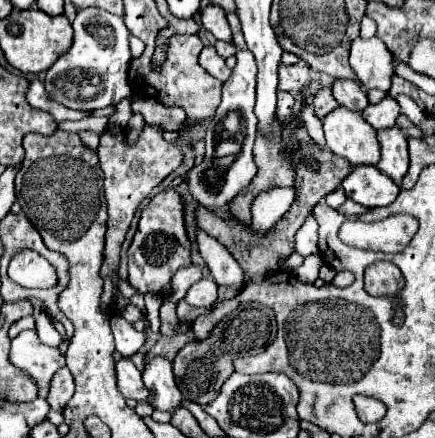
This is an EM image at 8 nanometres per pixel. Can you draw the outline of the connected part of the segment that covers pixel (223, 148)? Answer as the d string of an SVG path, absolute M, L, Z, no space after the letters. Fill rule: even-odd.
M237 51L237 65L231 77L223 83L223 101L207 127L207 153L201 165L195 165L185 173L189 179L191 195L205 205L207 209L217 209L227 205L249 181L255 177L257 167L253 163L253 141L255 141L255 125L257 119L253 115L255 107L255 77L257 63L253 53Z

